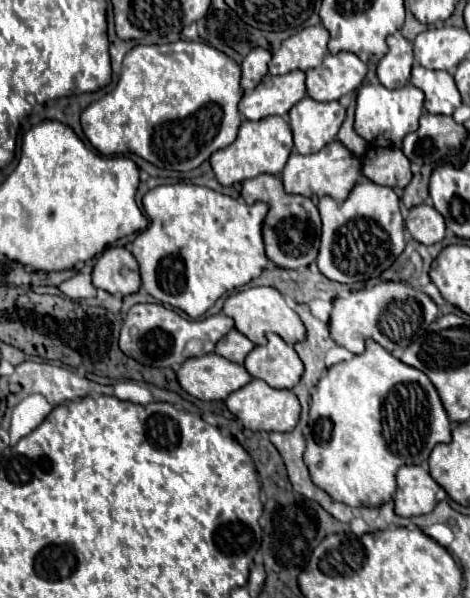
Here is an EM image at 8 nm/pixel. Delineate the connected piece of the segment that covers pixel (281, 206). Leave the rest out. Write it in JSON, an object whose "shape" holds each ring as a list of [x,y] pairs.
{"shape":[[[259,175],[255,179],[243,181],[241,197],[247,203],[263,201],[269,205],[269,213],[265,217],[263,227],[263,241],[265,241],[265,253],[267,257],[277,265],[285,269],[299,269],[307,267],[317,259],[319,251],[319,239],[321,239],[321,219],[315,203],[303,195],[289,195],[283,189],[283,183],[275,175]]]}

